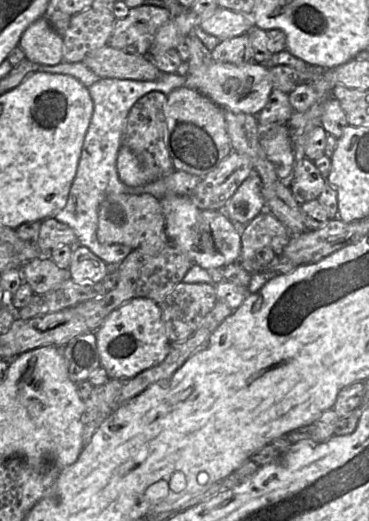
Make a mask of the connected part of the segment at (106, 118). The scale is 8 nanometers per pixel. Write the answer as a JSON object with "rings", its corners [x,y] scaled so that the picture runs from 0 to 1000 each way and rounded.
{"rings":[[[444,140],[420,155],[271,150],[238,167],[255,211],[228,265],[206,336],[176,397],[136,418],[195,438],[209,455],[209,470],[238,476],[287,507],[325,507],[358,484],[347,472],[331,468],[279,470],[263,459],[266,401],[287,374],[301,370],[358,374],[396,370],[428,384],[450,376],[512,376],[550,342],[496,328],[474,328],[458,338],[385,357],[350,359],[328,349],[317,330],[317,299],[331,280],[331,261],[358,203],[404,177],[431,175],[455,182],[472,171],[499,167],[499,161],[499,146],[477,140]]]}

